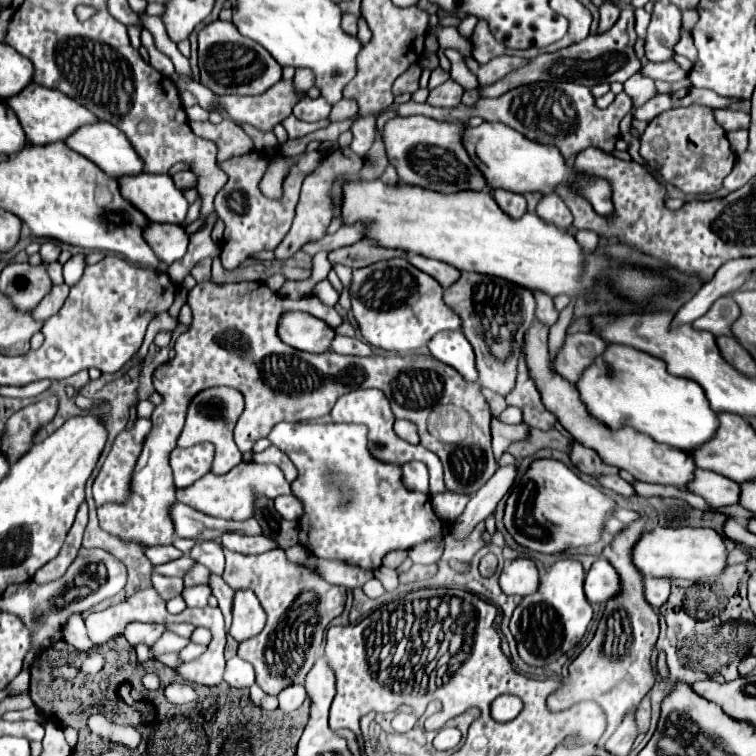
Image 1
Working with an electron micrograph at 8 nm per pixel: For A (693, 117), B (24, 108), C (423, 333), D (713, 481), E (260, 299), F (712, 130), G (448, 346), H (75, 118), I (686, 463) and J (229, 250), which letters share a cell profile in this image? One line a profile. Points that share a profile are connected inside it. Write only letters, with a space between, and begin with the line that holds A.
A F
B H
C
D
E
G
I
J

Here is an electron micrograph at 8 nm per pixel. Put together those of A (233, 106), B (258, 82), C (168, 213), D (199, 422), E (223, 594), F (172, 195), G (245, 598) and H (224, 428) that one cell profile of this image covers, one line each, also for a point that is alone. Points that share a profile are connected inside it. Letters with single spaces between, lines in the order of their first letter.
A
B
C F
D H
E
G

